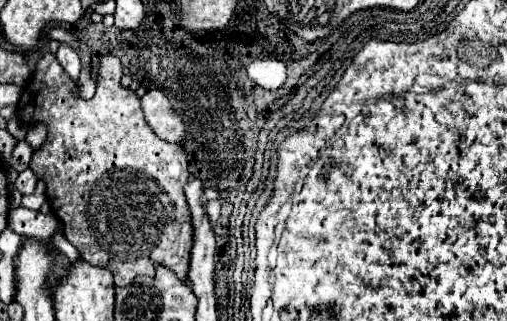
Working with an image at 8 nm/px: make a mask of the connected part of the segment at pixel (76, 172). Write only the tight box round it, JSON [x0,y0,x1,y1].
[17,53,193,287]

